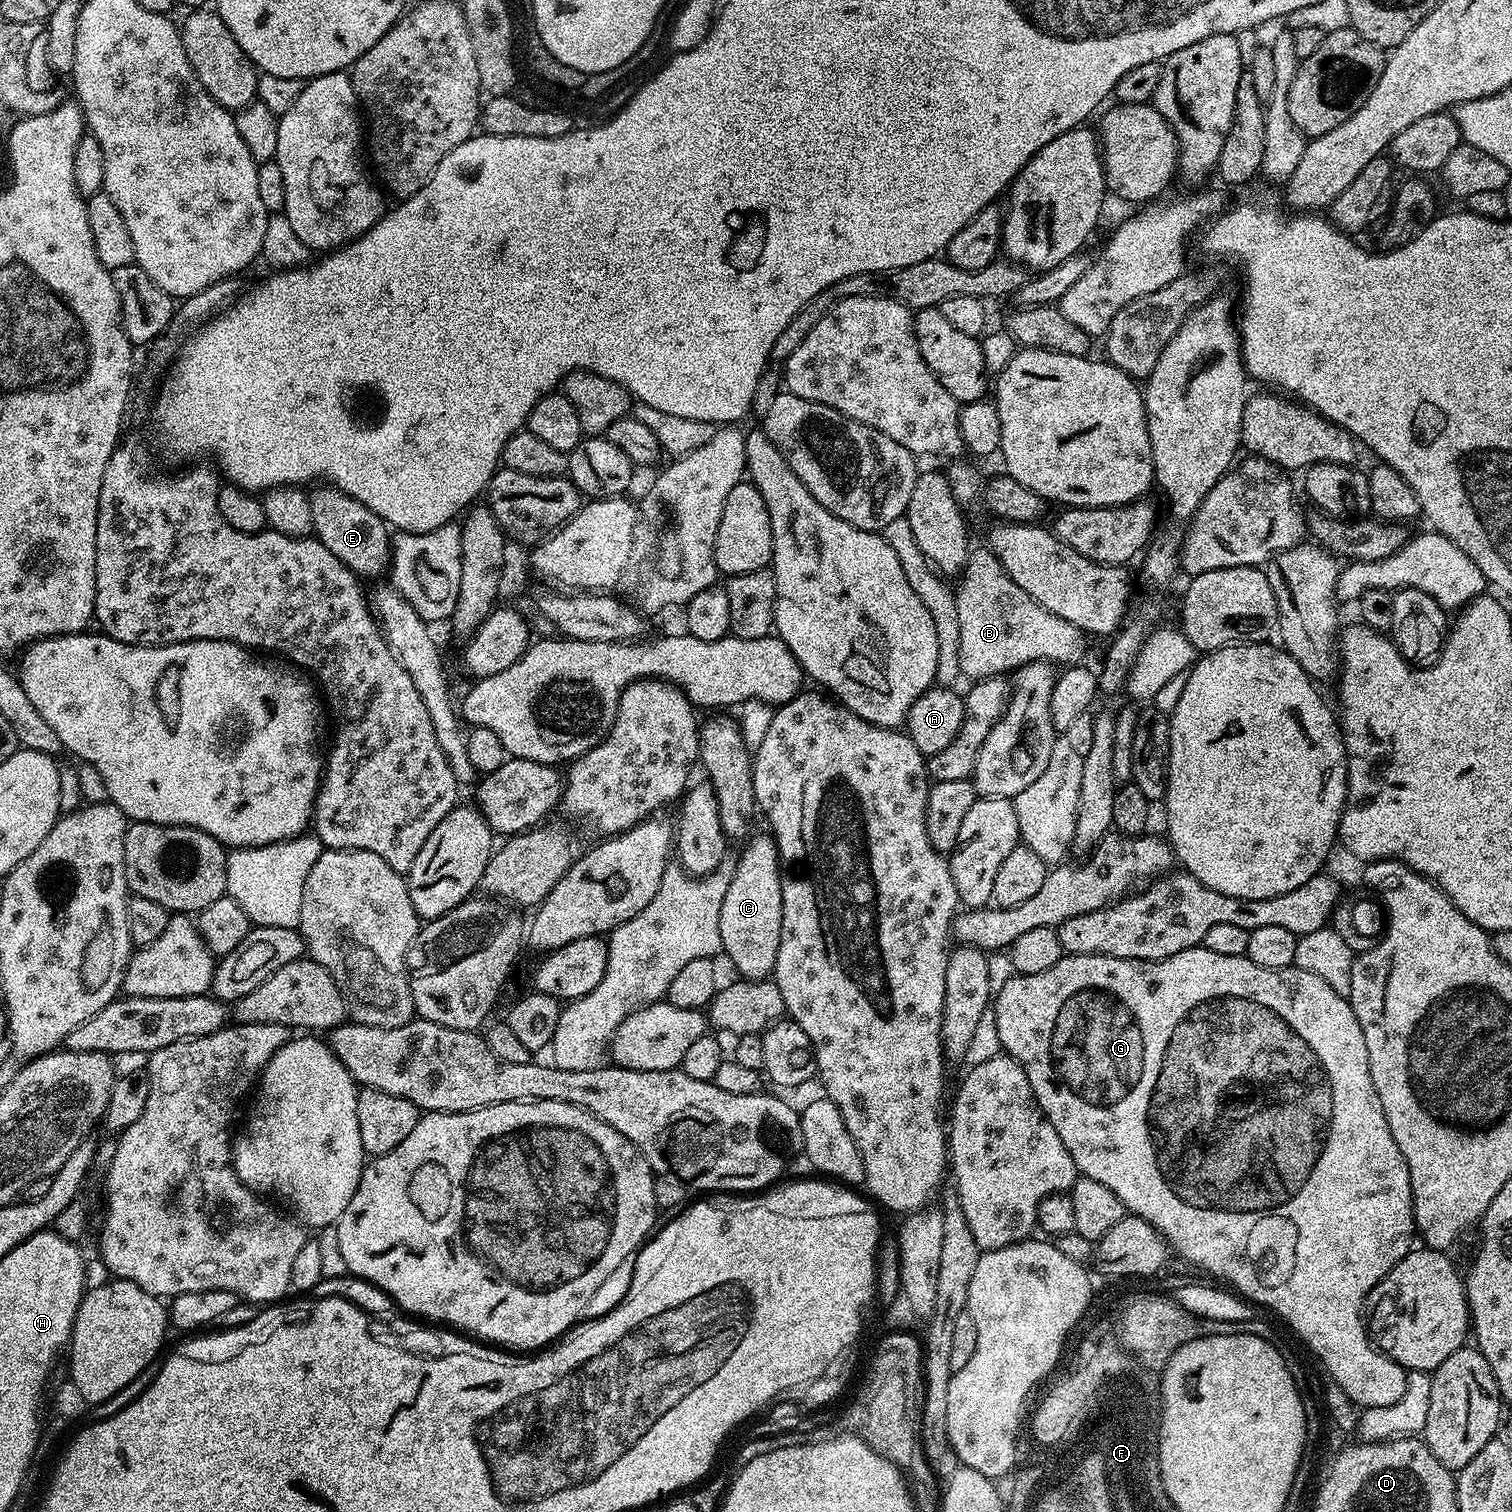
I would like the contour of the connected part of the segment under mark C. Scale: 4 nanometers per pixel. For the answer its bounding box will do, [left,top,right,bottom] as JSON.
[718,834,782,980]

